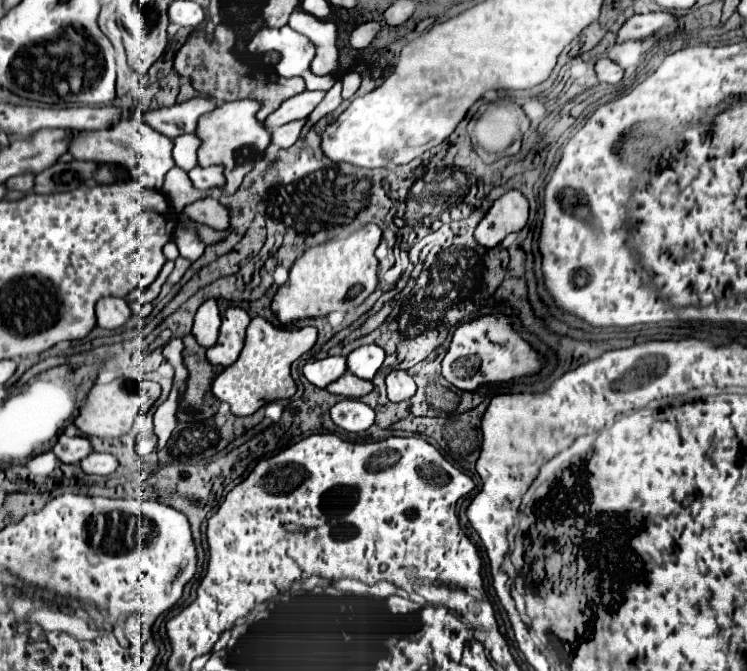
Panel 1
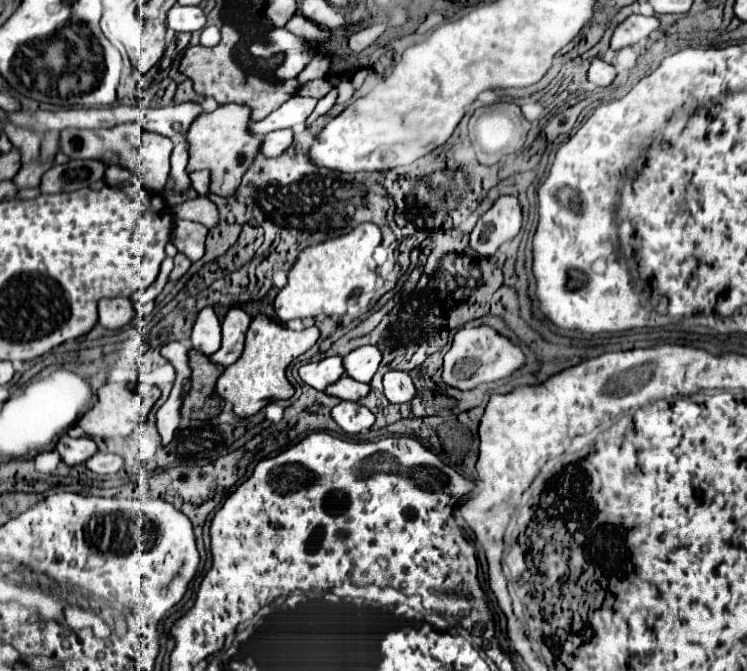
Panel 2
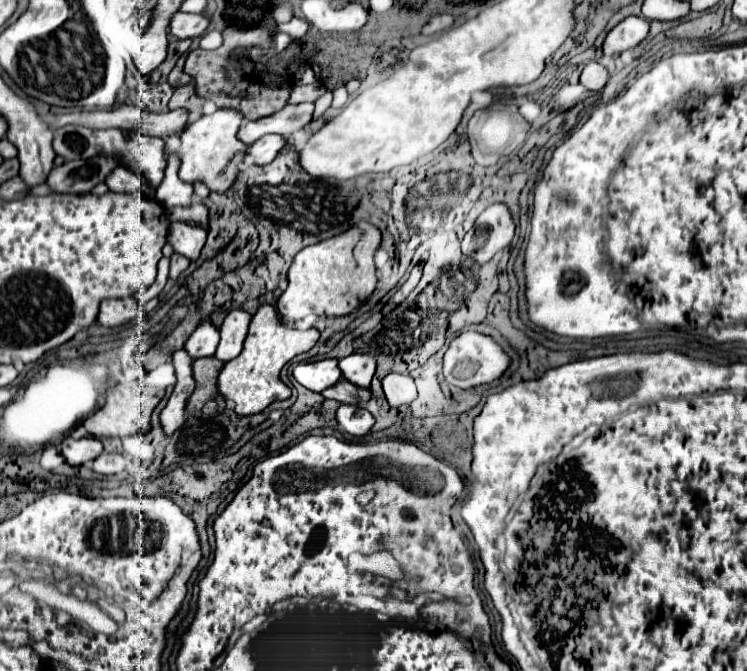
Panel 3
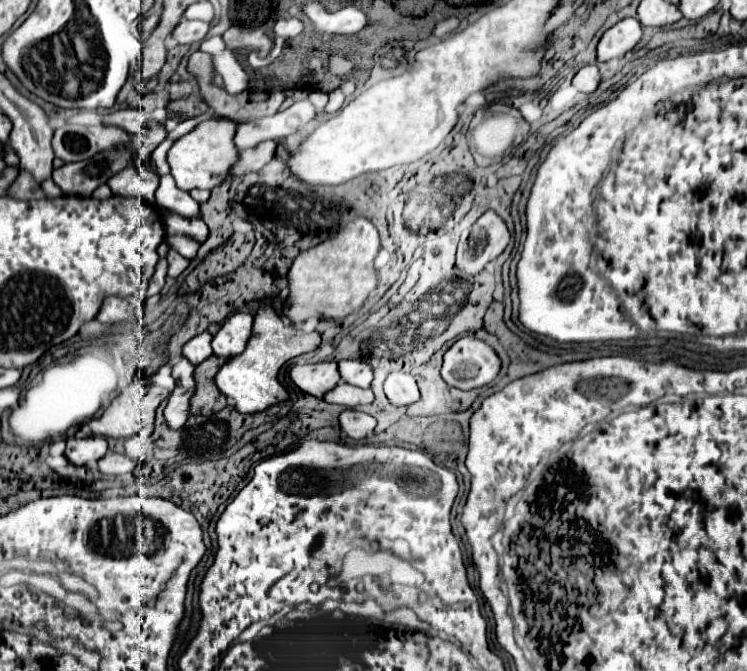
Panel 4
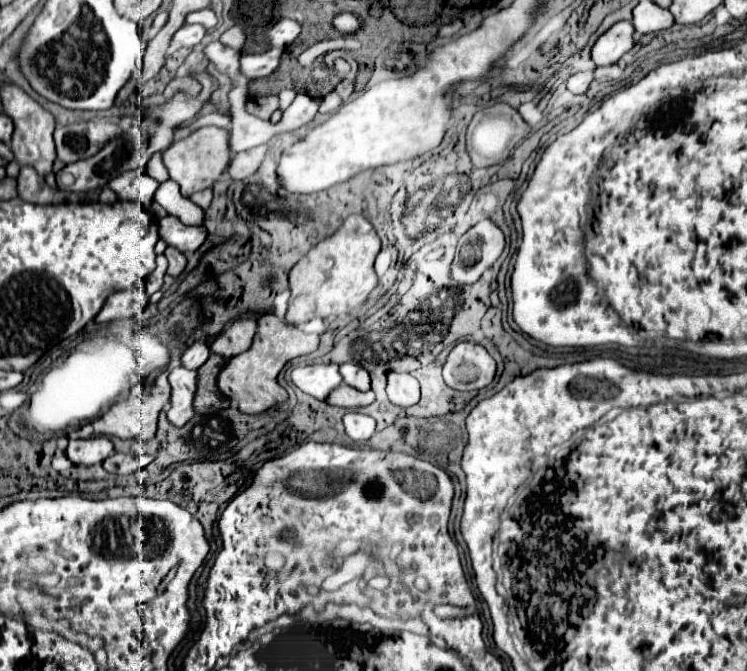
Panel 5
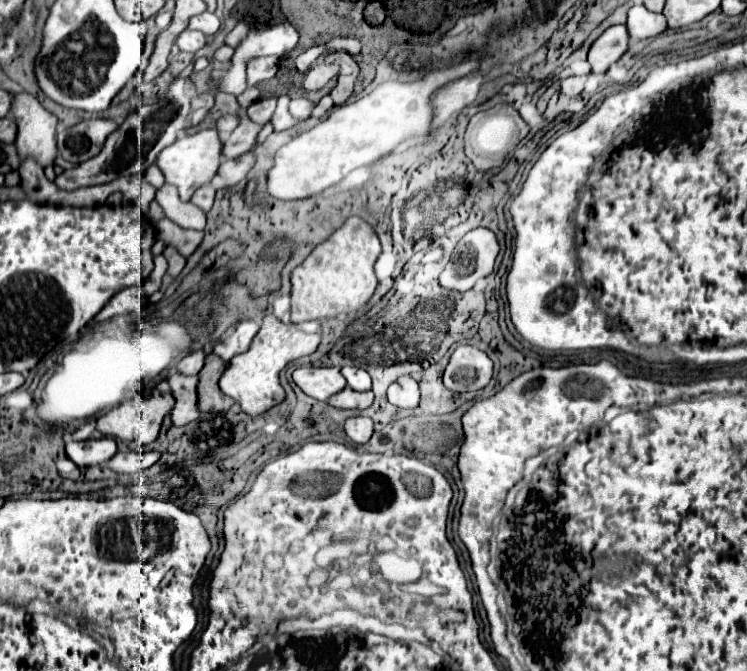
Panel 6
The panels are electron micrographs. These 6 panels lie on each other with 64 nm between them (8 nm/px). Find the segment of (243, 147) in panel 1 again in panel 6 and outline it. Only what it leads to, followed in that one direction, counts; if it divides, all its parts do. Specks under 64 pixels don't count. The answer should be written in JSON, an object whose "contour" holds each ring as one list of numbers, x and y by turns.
{"contour":[[204,128,198,130,196,134,190,134,186,138,176,140,172,146,164,148,164,152,160,152,156,164,160,166,160,170,164,172,164,178,168,184,174,184,178,188,178,194,182,200,190,200,192,194,208,184,216,172,218,166,224,162,224,154,222,154,222,140,218,136,216,128]]}

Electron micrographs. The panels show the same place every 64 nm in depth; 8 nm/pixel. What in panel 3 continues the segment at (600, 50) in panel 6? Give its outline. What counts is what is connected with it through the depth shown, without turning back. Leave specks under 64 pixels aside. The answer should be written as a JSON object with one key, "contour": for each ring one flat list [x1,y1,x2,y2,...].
{"contour":[[628,16,612,28,604,40,604,54,616,54,638,46,650,32,650,20,644,16]]}

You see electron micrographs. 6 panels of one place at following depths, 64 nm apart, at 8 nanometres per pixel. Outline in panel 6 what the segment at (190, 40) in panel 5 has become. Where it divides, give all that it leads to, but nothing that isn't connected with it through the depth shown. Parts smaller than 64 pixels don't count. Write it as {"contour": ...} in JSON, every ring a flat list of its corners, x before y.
{"contour":[[186,28,184,32,180,32,178,34,178,38,176,38,176,46,180,48,180,50,184,50,184,52,196,52,198,48,202,48,206,44,206,36,200,32,200,30,190,30,190,28]]}

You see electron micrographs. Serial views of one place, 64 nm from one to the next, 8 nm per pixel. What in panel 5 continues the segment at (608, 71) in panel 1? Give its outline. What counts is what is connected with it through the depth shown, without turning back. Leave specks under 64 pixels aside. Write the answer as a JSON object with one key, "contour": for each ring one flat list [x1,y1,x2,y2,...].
{"contour":[[580,72,580,74,576,74,576,76,570,78,570,84,574,84,574,90,576,90,578,94,584,94,584,92,588,90,590,82,592,82,592,76,586,74,586,72]]}

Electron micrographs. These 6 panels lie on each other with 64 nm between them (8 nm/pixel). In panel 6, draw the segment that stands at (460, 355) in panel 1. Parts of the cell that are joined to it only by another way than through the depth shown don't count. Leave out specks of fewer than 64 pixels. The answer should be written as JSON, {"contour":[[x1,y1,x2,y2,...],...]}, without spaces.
{"contour":[[458,346,444,370,444,386,452,392,482,390,492,378,492,368,492,360,480,348]]}

